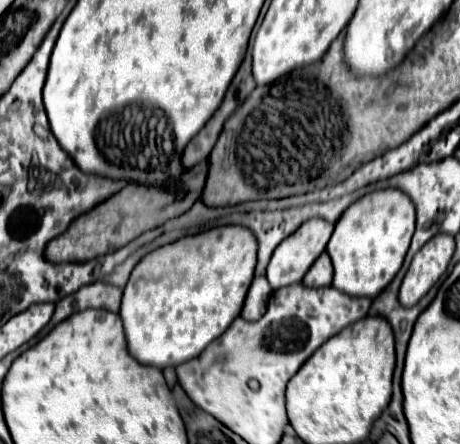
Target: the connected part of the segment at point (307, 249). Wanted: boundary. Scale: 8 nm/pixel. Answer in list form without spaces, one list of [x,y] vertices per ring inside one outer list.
[[[311,219],[305,221],[305,225],[301,225],[293,237],[281,241],[267,269],[267,281],[271,289],[277,291],[285,285],[301,283],[309,267],[325,251],[331,233],[331,223],[323,219]]]

